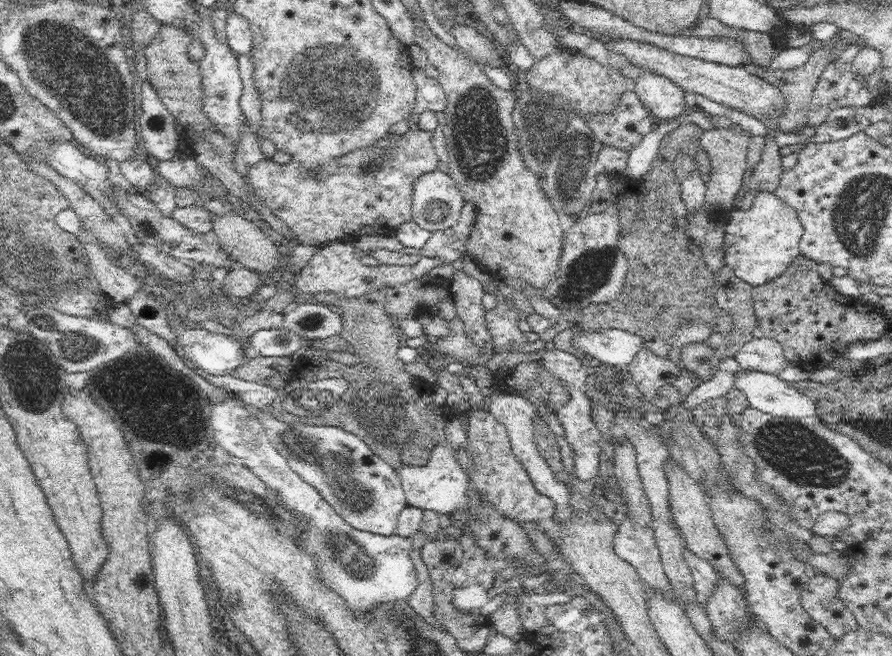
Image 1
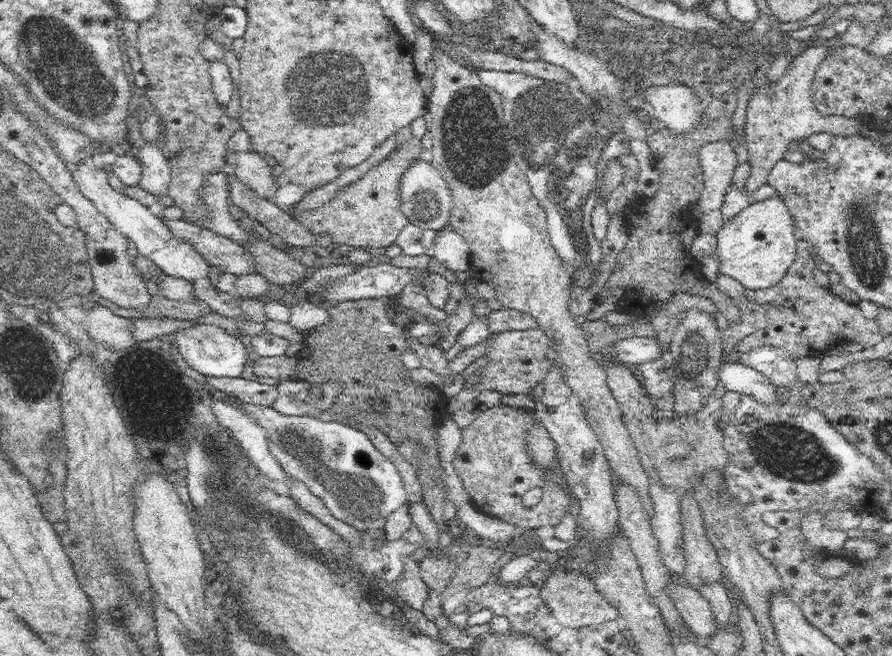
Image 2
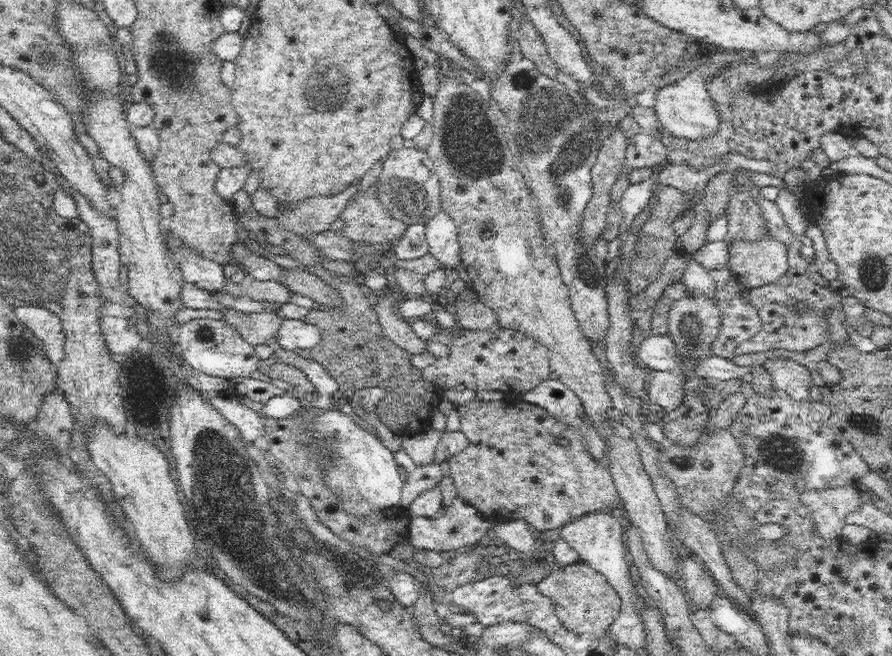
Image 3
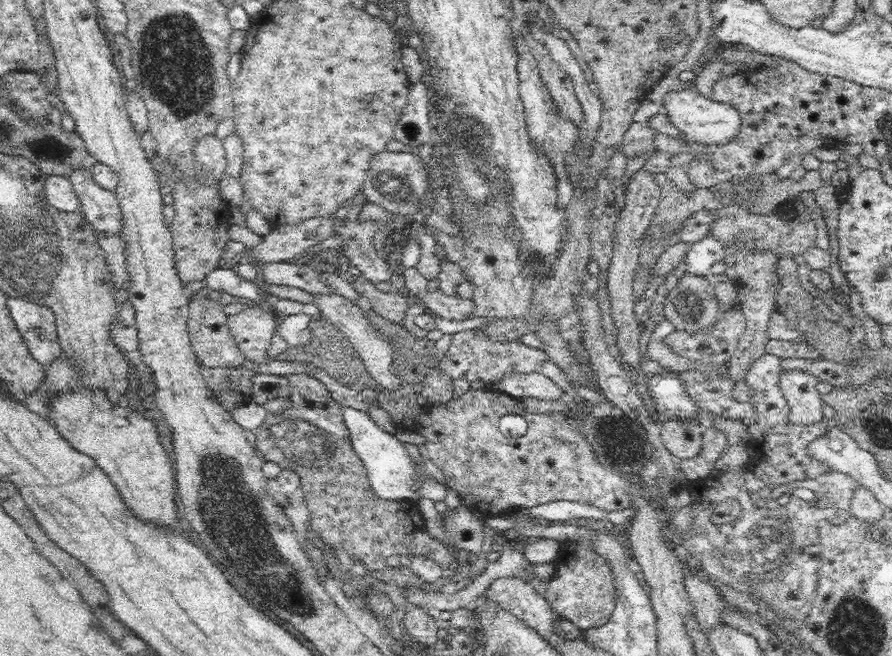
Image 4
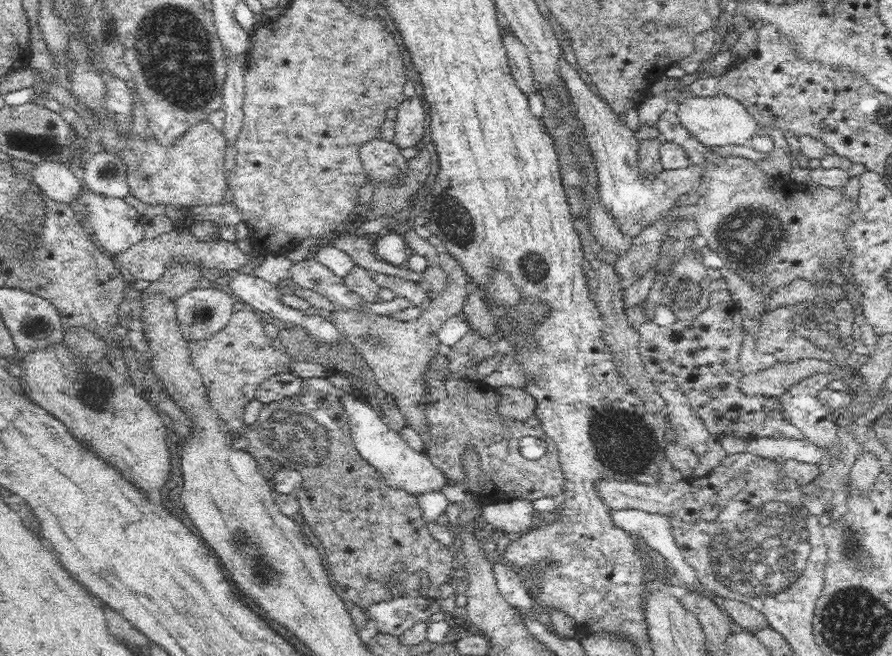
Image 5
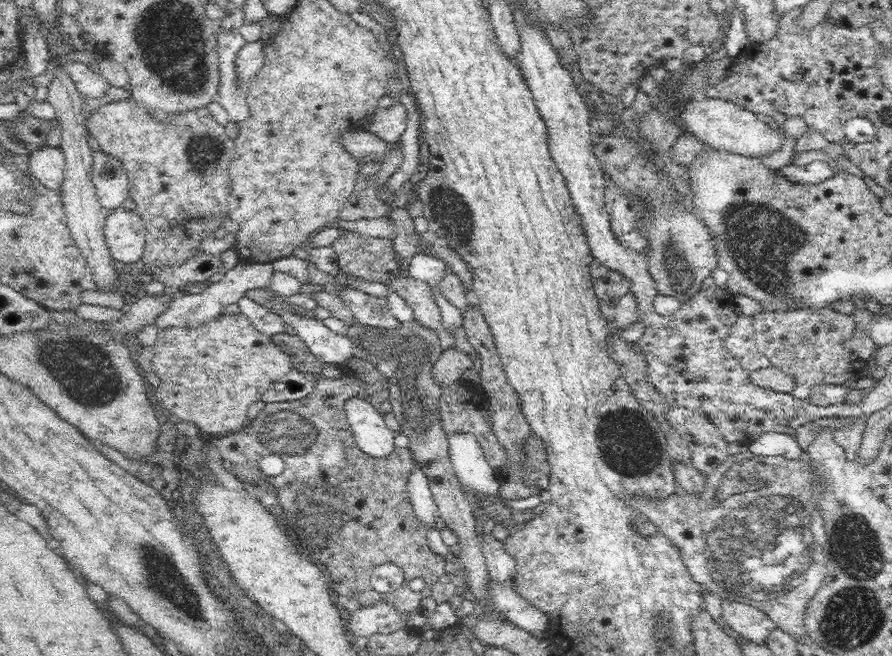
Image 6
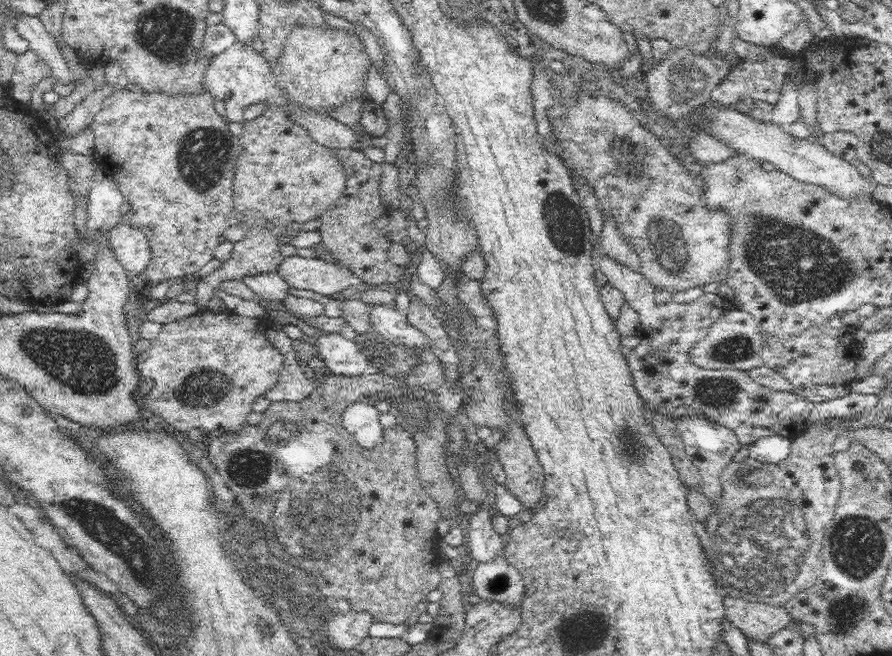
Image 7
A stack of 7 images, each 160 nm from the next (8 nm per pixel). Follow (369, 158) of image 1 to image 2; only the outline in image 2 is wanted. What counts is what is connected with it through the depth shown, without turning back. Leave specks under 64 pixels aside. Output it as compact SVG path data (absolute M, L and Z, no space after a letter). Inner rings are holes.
M410 136L410 139L402 143L388 158L372 166L364 176L348 184L344 190L340 190L330 202L314 210L299 210L297 204L294 204L288 213L316 236L328 232L334 244L347 244L363 249L390 246L394 244L400 231L409 223L400 210L400 179L408 166L421 158L422 150L421 139ZM252 150L246 152L231 152L227 153L227 162L234 170L234 173L241 180L248 181L250 188L260 197L264 197L273 201L274 195L276 194L276 189L280 184L280 180L284 181L284 178L274 179L272 175L272 167L268 166L268 163L260 157L260 154Z

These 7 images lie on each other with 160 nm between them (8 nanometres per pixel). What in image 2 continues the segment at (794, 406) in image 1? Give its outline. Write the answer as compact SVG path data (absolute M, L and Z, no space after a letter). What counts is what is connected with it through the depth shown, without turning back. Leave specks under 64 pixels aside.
M724 361L717 375L726 390L750 396L762 404L775 405L781 400L776 394L777 387L767 376L740 362Z

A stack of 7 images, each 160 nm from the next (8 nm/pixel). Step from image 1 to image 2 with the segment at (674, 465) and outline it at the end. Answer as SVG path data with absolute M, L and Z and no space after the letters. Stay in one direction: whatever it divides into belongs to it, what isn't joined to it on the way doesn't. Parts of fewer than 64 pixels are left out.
M684 494L680 498L680 523L684 542L682 550L686 561L681 579L697 591L702 584L724 581L723 568L717 551L708 541L702 513L694 495Z

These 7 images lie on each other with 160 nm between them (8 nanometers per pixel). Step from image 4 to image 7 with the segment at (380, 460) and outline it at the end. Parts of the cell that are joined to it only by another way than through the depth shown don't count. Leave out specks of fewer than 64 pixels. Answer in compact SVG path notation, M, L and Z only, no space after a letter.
M363 403L348 406L342 424L362 448L370 450L383 443L384 428L380 425L380 412L374 406Z

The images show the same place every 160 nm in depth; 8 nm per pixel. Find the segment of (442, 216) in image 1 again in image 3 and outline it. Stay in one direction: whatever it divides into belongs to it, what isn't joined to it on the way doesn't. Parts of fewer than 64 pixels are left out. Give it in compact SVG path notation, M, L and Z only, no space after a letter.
M402 147L401 149L398 149L395 151L394 150L390 151L387 154L387 156L384 158L382 163L383 163L383 165L381 166L382 170L379 173L379 177L377 178L377 186L379 186L380 191L378 191L377 193L379 196L379 200L382 201L382 204L388 209L388 212L390 212L390 214L394 218L401 220L402 222L406 223L407 225L411 225L411 224L425 225L434 215L437 215L439 213L439 210L442 209L441 208L441 198L439 197L439 192L440 192L439 178L435 174L432 162L429 159L429 157L427 156L426 152L416 149L416 147L414 147L414 148Z

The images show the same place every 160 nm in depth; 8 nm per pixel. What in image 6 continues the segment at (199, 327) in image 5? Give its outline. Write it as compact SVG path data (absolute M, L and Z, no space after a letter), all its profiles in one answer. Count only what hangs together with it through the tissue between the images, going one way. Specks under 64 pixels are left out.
M242 261L224 274L224 278L220 282L208 283L207 288L203 291L188 289L177 293L176 297L170 301L169 307L156 317L155 324L159 331L168 330L168 328L188 328L190 330L190 328L198 328L200 324L208 324L210 320L223 314L224 306L237 303L248 290L254 287L268 287L274 272L271 263Z

